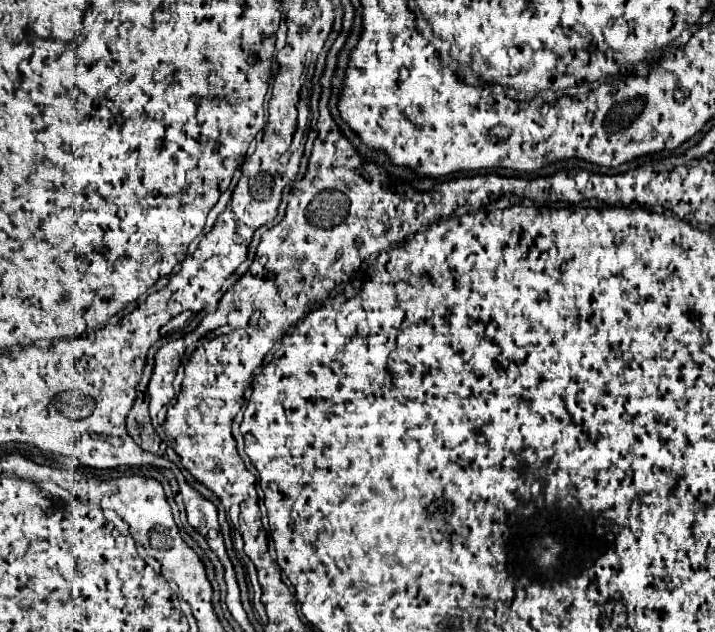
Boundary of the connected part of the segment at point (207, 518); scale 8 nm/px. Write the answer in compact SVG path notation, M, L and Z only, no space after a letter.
M179 478L178 484L180 493L182 493L184 507L186 507L188 523L202 537L206 537L208 529L218 527L218 511L216 511L216 507L208 499L204 499L200 493L196 493L186 482L185 478Z

